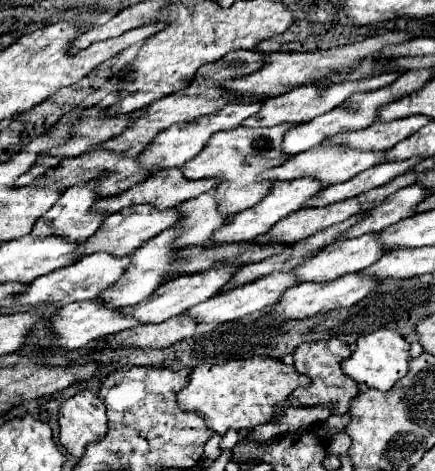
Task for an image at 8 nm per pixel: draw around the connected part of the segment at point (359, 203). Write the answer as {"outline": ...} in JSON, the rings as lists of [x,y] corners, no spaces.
{"outline":[[[391,184],[389,186],[381,186],[381,188],[375,188],[375,190],[369,190],[369,192],[363,192],[361,196],[353,196],[353,198],[347,198],[347,200],[341,200],[341,202],[335,202],[335,204],[329,204],[329,206],[323,206],[323,208],[307,208],[307,210],[297,210],[289,216],[285,216],[285,220],[279,220],[267,234],[259,236],[257,240],[253,240],[255,244],[289,244],[289,242],[295,242],[295,240],[303,240],[331,224],[337,224],[337,222],[343,222],[347,220],[349,216],[353,214],[359,214],[359,212],[365,212],[369,208],[375,208],[377,204],[381,204],[387,196],[391,194]]]}

